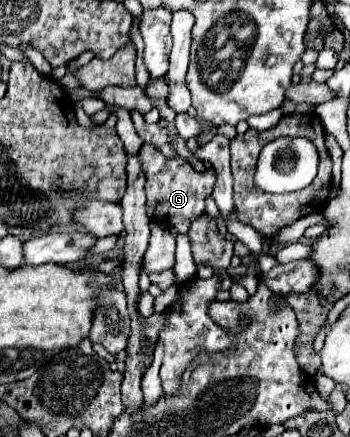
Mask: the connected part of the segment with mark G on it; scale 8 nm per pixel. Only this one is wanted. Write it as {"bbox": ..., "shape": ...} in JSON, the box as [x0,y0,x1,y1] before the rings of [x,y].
{"bbox":[138,144,216,236],"shape":[[[142,144],[138,152],[142,170],[146,174],[146,198],[148,198],[148,216],[168,226],[168,230],[176,236],[180,232],[188,232],[188,222],[204,212],[204,198],[212,192],[216,174],[212,168],[206,172],[196,172],[184,158],[164,158],[154,146]]]}

